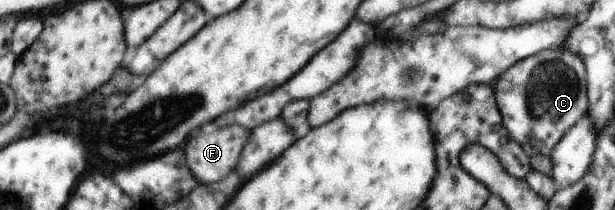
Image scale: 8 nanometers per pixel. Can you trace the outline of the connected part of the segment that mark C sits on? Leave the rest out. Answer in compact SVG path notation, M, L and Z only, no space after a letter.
M554 48L550 51L542 51L544 55L528 56L524 61L516 63L508 71L504 71L496 81L494 81L494 95L500 115L502 116L503 126L508 135L519 147L525 149L526 155L546 154L551 155L555 145L561 137L587 113L589 108L587 98L587 71L582 58L564 48Z

